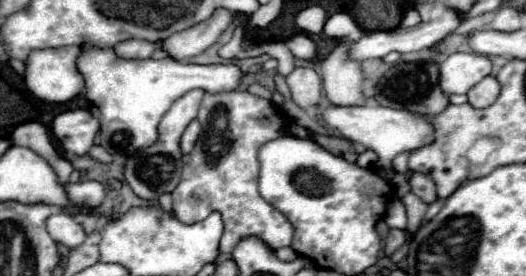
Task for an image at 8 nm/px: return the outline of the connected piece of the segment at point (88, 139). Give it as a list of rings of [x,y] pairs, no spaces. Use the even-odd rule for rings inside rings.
[[[87,109],[65,111],[55,117],[53,133],[61,141],[63,149],[75,155],[85,155],[93,147],[93,139],[99,131],[99,119]]]

